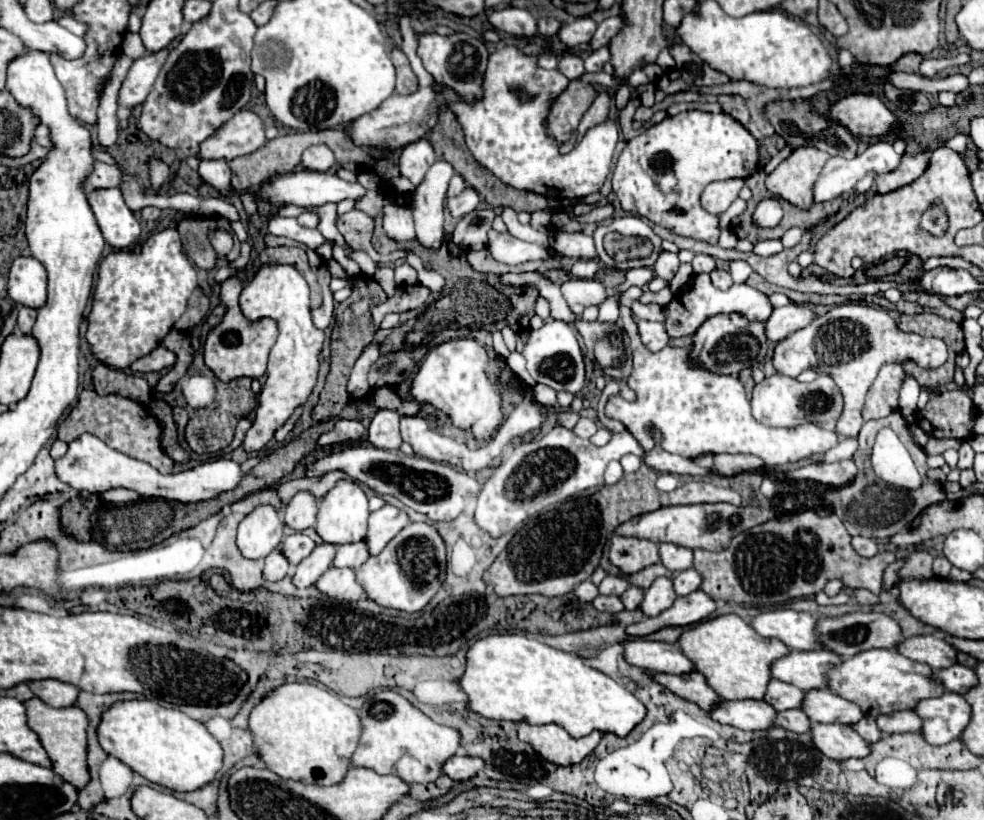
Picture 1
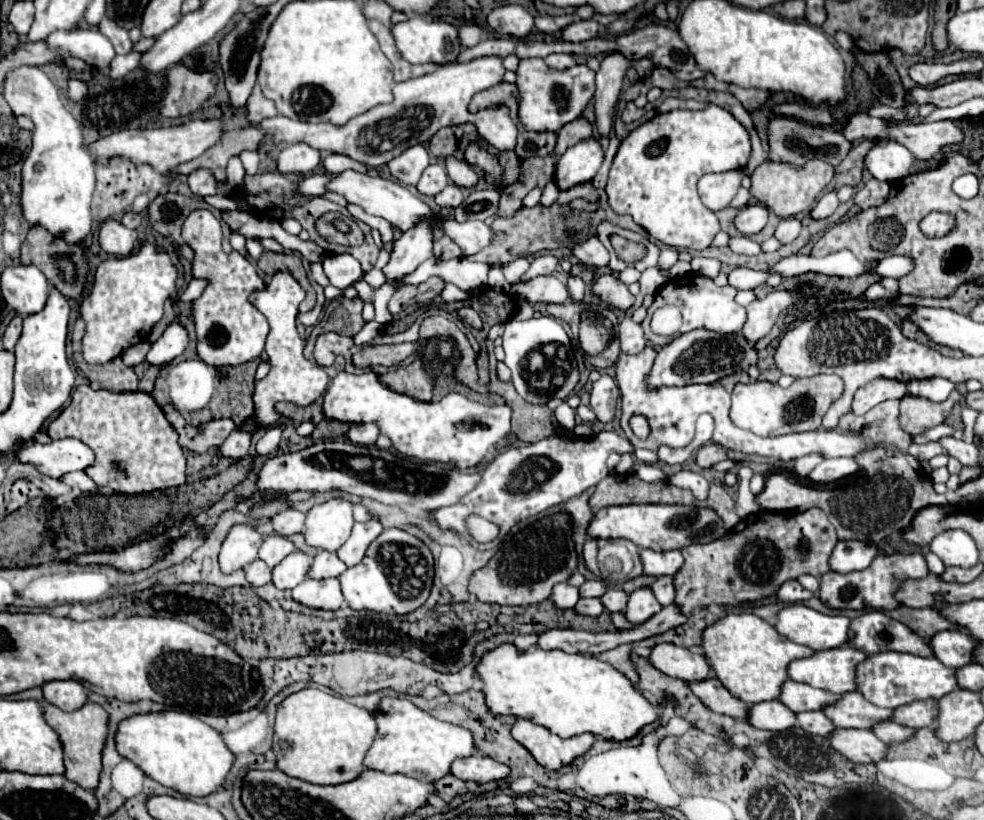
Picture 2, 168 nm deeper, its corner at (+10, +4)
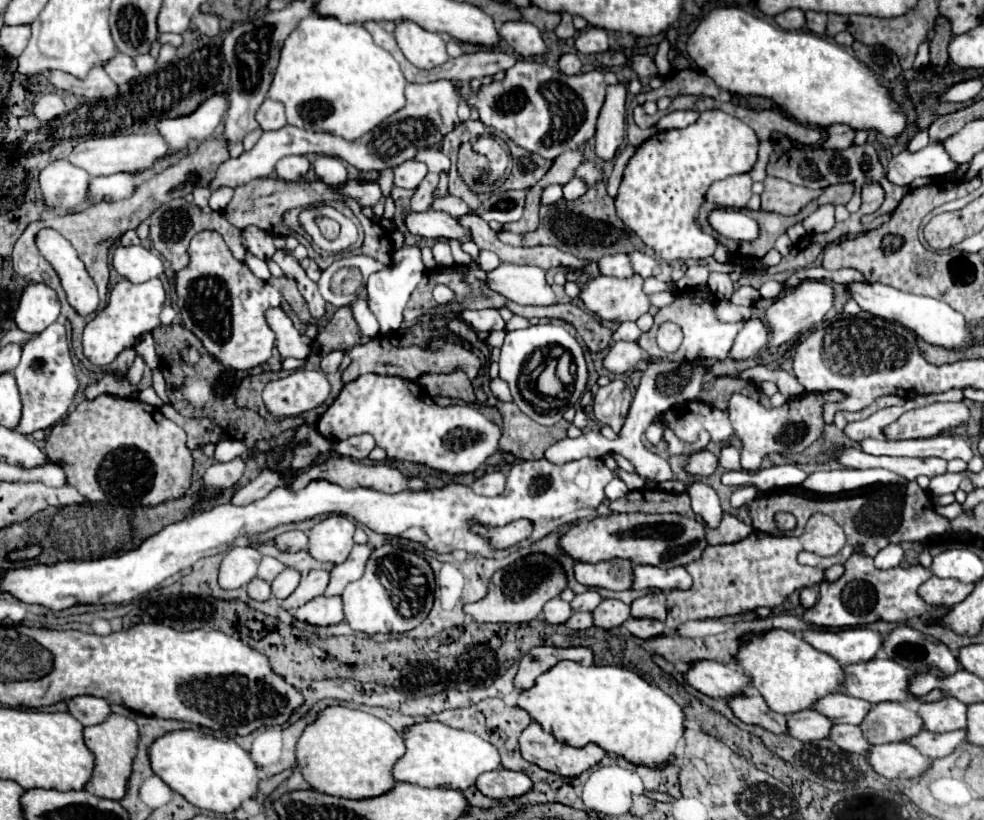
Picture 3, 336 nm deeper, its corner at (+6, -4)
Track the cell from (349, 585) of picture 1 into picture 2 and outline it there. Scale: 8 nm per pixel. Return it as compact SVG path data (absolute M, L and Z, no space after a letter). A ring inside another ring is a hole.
M306 577L300 585L292 589L292 599L314 609L340 609L344 605L344 595L340 591L340 581L336 577Z

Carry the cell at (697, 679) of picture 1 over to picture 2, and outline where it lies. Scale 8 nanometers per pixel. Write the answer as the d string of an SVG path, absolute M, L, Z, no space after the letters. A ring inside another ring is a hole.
M708 677L708 679L702 679L702 681L692 681L692 683L688 683L688 687L708 709L712 709L716 713L722 713L722 715L728 715L728 717L746 719L748 705L742 703L740 699L732 697L728 693L728 689L716 677Z

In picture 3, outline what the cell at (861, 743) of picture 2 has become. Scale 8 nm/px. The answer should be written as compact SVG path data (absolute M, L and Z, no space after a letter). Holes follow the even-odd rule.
M910 743L874 745L868 759L876 773L888 779L914 779L932 767L932 759L924 757Z

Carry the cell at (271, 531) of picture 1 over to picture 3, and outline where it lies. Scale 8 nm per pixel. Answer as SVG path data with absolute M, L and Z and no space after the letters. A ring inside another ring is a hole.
M232 547L220 565L218 583L222 589L246 587L254 577L262 555L254 547Z

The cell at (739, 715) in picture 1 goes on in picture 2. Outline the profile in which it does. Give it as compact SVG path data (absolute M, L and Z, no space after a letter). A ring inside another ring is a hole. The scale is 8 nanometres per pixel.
M774 699L774 701L762 701L762 703L748 707L746 721L756 729L784 731L784 729L794 727L796 717L786 705L782 705L778 699Z

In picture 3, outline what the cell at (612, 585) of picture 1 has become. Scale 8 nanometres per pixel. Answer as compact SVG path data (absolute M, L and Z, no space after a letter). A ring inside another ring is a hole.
M588 591L588 593L576 595L576 597L570 601L570 607L572 607L572 611L594 611L600 601L602 601L602 597L600 597L598 593Z

